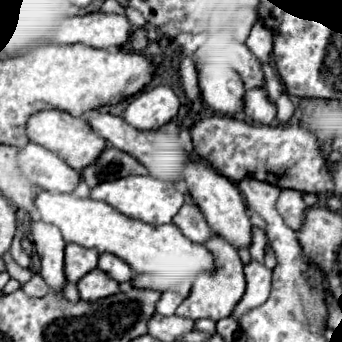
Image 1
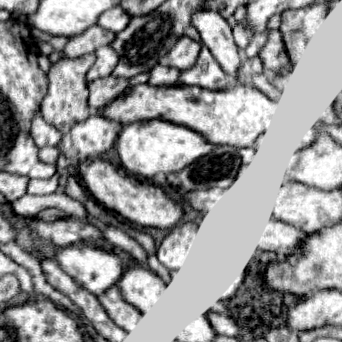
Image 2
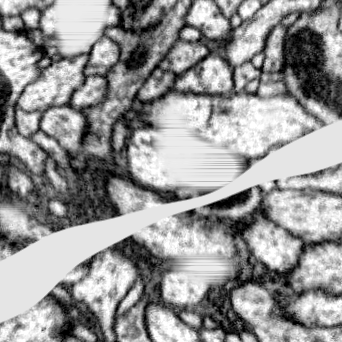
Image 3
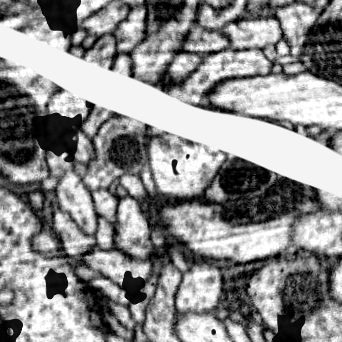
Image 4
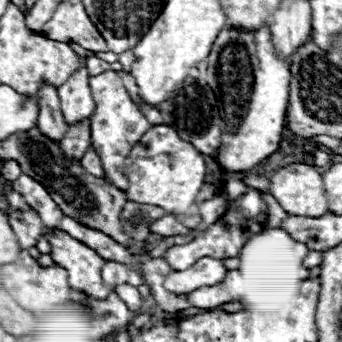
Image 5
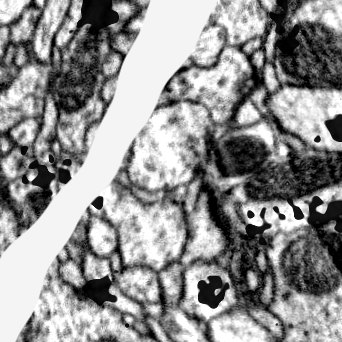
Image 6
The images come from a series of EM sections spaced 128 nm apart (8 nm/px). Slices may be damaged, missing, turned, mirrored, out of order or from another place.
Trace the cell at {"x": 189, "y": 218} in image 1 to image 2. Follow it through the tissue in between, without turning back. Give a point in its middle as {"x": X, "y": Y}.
{"x": 93, "y": 136}

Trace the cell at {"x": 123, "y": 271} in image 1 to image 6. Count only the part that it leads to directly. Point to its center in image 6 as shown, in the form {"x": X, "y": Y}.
{"x": 113, "y": 63}

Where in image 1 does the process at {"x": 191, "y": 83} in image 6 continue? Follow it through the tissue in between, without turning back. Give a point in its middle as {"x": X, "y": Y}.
{"x": 78, "y": 260}

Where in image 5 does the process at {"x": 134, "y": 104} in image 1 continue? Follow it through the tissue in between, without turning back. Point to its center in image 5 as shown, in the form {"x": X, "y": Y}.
{"x": 300, "y": 188}

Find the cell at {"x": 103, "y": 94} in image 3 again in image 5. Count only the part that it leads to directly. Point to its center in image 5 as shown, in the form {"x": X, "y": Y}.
{"x": 109, "y": 249}

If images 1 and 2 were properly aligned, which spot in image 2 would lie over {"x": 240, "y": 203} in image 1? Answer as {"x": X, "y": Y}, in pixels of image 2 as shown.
{"x": 72, "y": 178}

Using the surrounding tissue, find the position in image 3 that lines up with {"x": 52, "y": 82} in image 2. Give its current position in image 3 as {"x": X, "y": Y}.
{"x": 50, "y": 73}

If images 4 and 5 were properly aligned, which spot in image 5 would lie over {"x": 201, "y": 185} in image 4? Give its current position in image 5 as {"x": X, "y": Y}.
{"x": 192, "y": 157}

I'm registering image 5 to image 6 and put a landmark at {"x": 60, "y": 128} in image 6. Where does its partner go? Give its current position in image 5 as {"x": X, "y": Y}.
{"x": 125, "y": 248}

